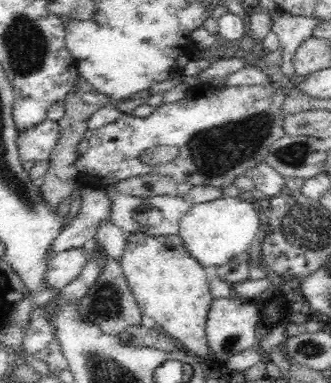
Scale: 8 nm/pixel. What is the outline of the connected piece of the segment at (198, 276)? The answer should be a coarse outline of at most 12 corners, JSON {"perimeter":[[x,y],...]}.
{"perimeter":[[128,233],[119,263],[141,313],[210,354],[211,271],[179,235]]}

